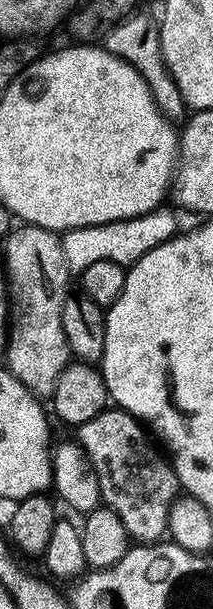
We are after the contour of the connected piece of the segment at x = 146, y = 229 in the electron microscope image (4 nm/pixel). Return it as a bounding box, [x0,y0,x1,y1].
[61,206,179,270]

